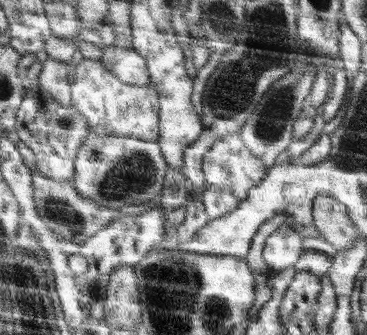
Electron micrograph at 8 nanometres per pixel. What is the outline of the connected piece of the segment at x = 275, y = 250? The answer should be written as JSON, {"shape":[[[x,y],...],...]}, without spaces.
{"shape":[[[291,220],[284,222],[273,235],[269,236],[264,248],[264,259],[267,266],[279,273],[280,270],[294,266],[301,253],[302,237],[294,232]]]}

